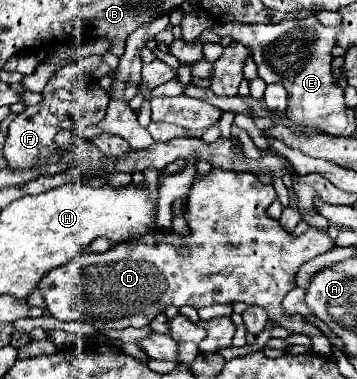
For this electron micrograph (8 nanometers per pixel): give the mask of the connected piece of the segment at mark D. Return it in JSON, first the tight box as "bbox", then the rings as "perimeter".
{"bbox":[39,169,335,357],"perimeter":[[[211,169],[205,177],[197,179],[191,187],[191,195],[187,201],[185,221],[191,229],[189,235],[181,237],[175,233],[161,233],[151,231],[141,239],[125,241],[113,245],[105,253],[89,253],[83,251],[77,259],[49,271],[39,283],[39,291],[47,303],[49,313],[59,321],[81,321],[89,323],[97,329],[125,329],[125,327],[145,327],[149,325],[159,313],[163,313],[169,305],[183,307],[191,305],[195,309],[213,303],[235,303],[243,301],[247,305],[257,303],[267,309],[269,319],[277,321],[281,327],[293,333],[305,333],[313,339],[313,353],[329,357],[331,345],[329,339],[313,325],[305,323],[301,315],[285,315],[281,311],[283,297],[295,287],[295,273],[297,269],[331,249],[335,249],[333,239],[327,231],[309,227],[299,237],[287,233],[279,221],[269,219],[265,207],[275,201],[273,185],[261,183],[251,173],[235,173],[225,169]]]}

